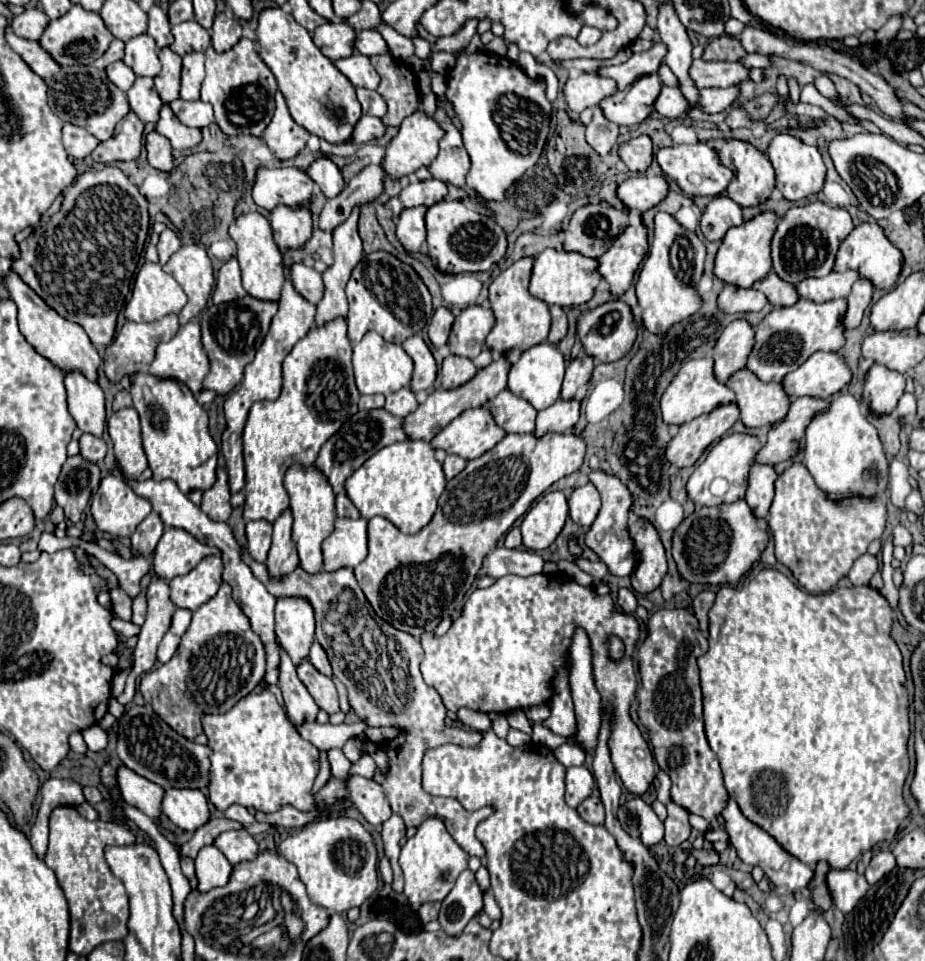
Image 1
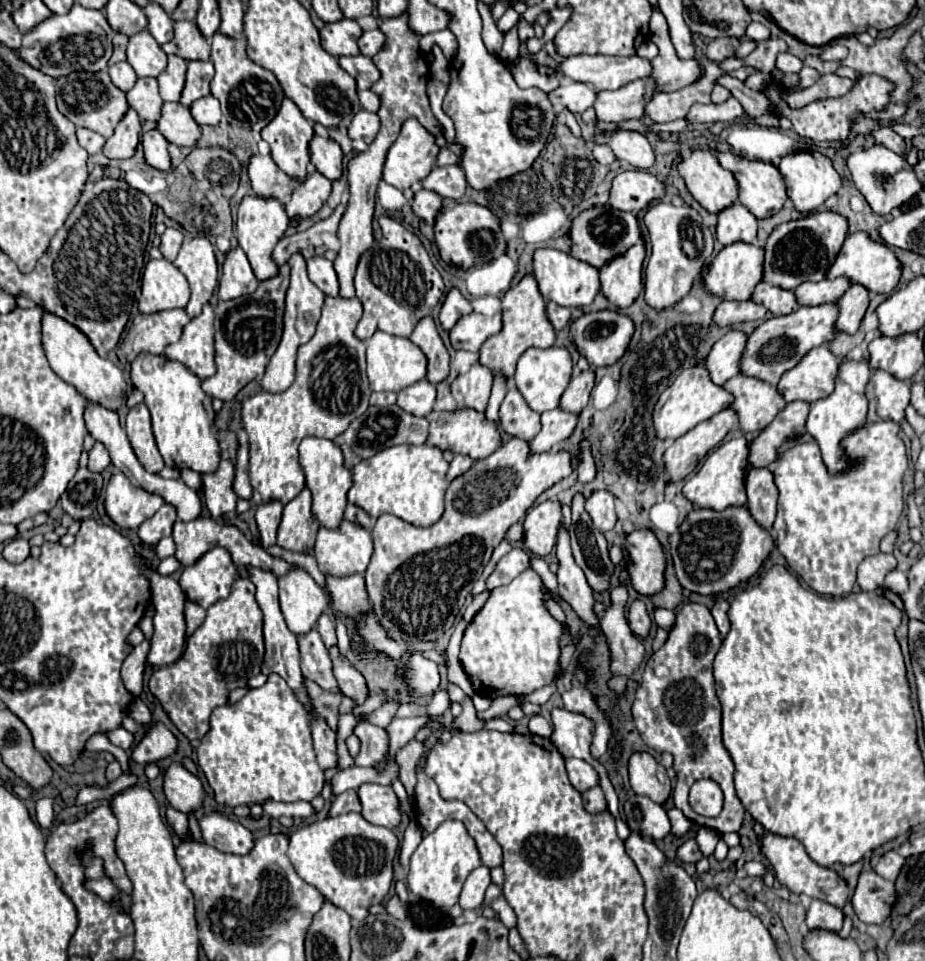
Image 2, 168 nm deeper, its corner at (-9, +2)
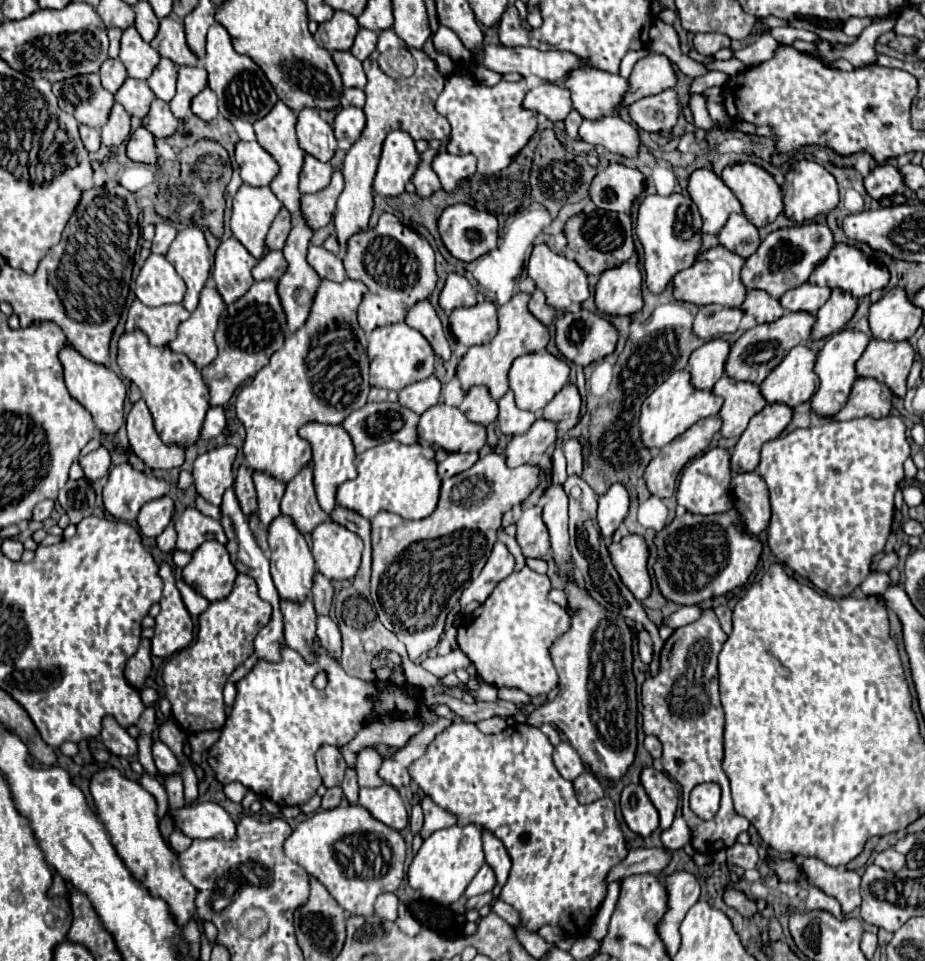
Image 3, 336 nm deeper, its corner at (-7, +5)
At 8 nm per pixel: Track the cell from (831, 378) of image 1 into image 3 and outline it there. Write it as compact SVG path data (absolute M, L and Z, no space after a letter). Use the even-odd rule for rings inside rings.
M807 345L793 347L765 377L761 383L761 395L767 403L785 403L789 407L809 401L819 387L813 365L815 353Z

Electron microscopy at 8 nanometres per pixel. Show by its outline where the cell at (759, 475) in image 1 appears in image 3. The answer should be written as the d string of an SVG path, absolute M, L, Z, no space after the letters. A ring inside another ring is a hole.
M757 471L739 473L731 479L731 491L747 535L757 537L767 529L771 519L771 507L763 479L759 479Z

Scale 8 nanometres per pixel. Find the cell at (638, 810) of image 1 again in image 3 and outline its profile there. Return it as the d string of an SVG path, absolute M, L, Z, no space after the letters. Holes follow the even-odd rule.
M627 785L621 791L621 811L631 831L649 837L659 827L659 813L641 785Z

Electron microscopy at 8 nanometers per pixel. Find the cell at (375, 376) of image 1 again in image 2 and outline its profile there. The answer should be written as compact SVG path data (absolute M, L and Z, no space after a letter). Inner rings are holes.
M377 330L371 338L365 340L365 346L367 346L367 376L375 392L383 392L383 390L399 392L425 378L427 358L409 338L391 336Z

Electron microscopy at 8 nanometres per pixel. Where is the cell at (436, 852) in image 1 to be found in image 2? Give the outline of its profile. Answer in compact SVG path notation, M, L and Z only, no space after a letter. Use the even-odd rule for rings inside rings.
M459 820L443 822L435 832L423 836L421 844L411 856L407 886L413 895L441 909L449 909L457 902L463 882L473 868L481 866L479 850Z

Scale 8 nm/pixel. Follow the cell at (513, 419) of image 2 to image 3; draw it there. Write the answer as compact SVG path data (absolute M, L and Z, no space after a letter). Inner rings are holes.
M507 391L501 399L499 399L499 429L501 433L513 437L519 433L525 433L533 423L535 423L537 415L533 415L531 411L523 411L515 405L513 399L513 391Z

